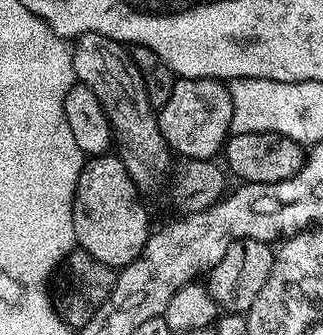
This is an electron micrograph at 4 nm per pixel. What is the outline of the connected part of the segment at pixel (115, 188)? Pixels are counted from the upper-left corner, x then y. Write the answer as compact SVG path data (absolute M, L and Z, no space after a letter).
M116 154L91 157L80 173L72 203L76 244L94 254L98 262L114 270L125 268L146 246L150 235L148 212L140 201L137 181L133 180L123 159Z

